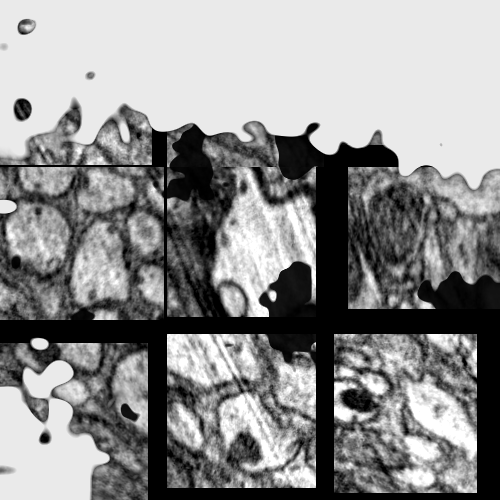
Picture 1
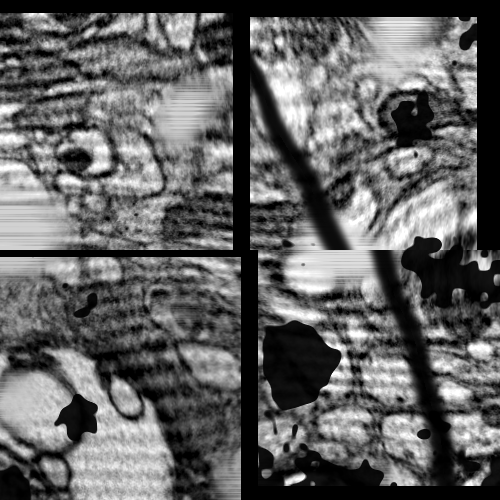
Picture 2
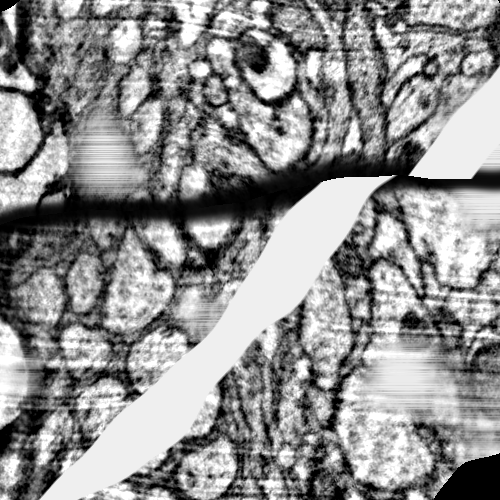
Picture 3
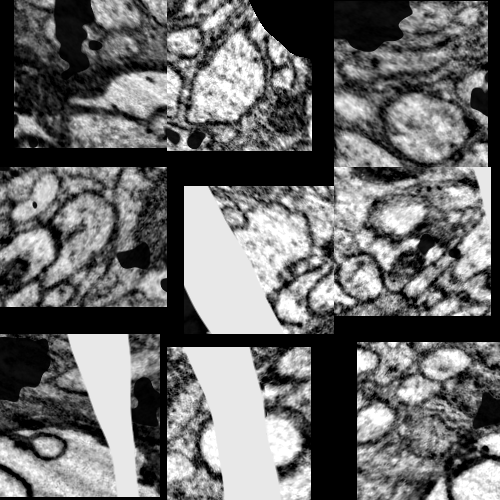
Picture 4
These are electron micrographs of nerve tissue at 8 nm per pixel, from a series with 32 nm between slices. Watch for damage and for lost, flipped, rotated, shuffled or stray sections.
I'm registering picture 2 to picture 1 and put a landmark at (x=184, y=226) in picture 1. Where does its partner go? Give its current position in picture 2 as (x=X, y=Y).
(x=208, y=451)

